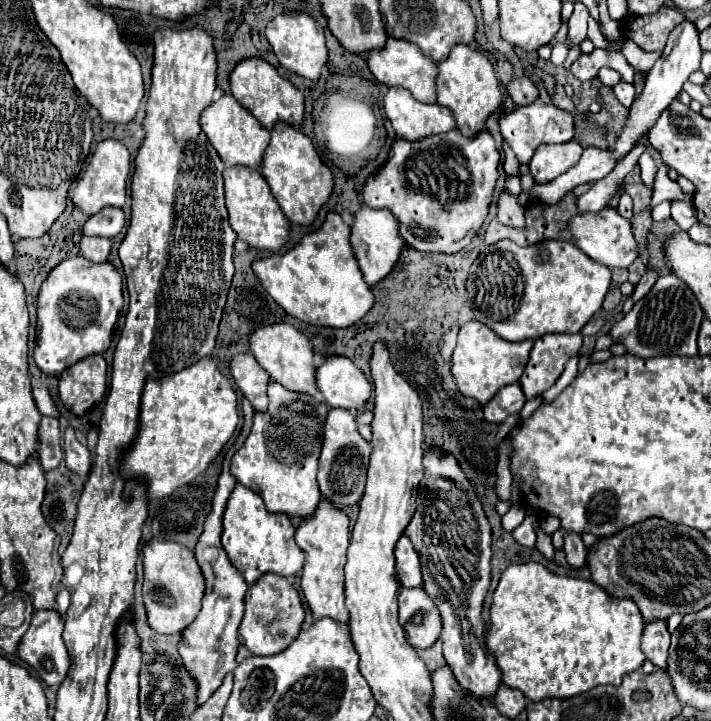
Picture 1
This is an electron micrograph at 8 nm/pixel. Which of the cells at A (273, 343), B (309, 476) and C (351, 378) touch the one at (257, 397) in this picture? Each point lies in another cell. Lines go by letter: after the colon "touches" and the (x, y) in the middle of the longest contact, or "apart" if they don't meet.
A: touches (260, 365)
B: touches (267, 399)
C: apart

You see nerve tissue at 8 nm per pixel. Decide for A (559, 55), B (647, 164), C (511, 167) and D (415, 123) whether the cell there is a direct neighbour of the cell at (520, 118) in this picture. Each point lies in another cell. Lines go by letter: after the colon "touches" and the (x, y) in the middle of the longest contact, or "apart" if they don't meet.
A: apart
B: apart
C: touches (513, 152)
D: apart

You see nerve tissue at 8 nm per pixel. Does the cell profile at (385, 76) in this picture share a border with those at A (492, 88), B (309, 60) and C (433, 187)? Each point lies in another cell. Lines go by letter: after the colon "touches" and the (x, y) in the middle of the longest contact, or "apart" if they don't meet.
A: touches (435, 82)
B: apart
C: apart

